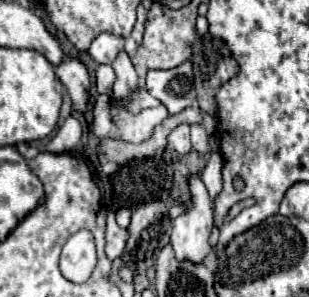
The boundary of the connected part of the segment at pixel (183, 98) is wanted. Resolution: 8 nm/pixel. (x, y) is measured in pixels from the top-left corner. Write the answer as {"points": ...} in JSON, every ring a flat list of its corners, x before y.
{"points":[[192,61,168,71,150,71,146,77,146,89,168,109,170,115,190,107,196,99]]}

